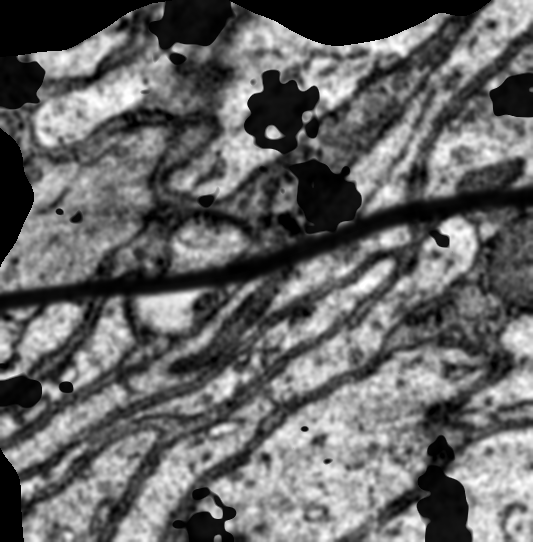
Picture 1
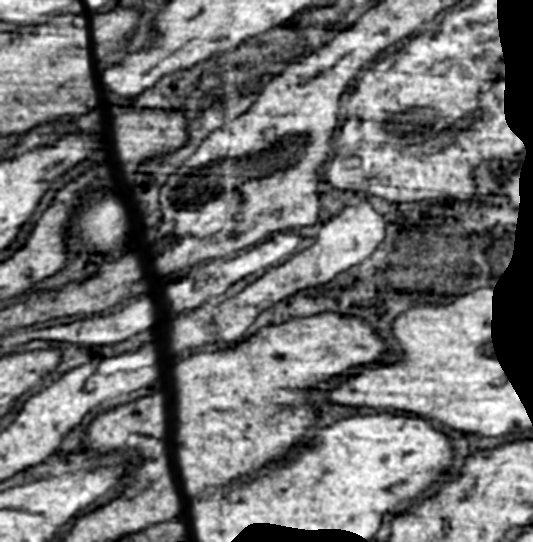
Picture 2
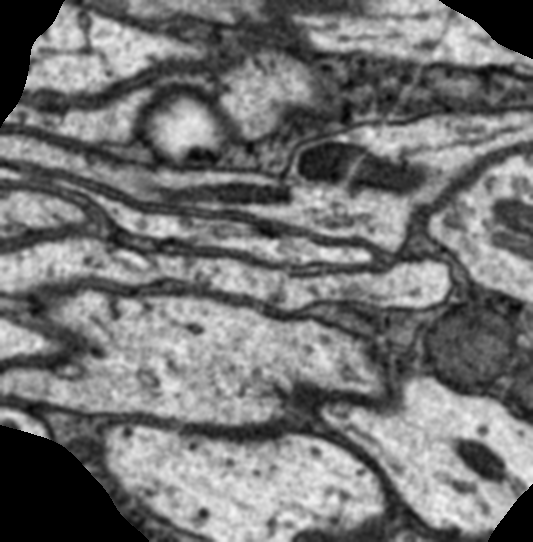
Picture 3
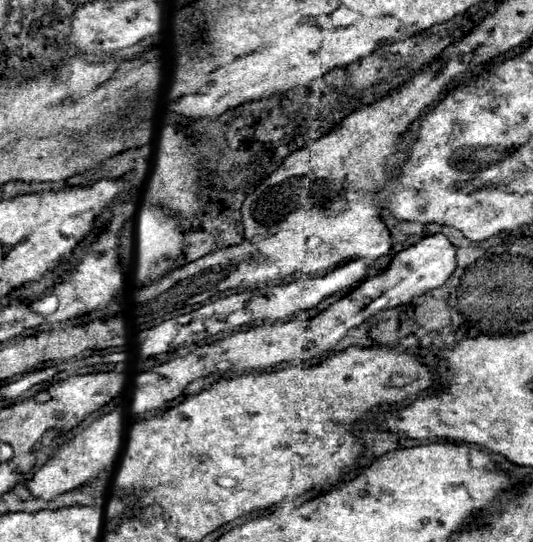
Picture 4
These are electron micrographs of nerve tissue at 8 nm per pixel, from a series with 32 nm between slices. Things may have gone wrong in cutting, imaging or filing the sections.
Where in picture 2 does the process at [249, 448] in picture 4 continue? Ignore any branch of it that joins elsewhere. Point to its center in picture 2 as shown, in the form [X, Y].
[190, 427]

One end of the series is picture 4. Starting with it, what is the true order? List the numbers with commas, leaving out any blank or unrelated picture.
4, 1, 3, 2

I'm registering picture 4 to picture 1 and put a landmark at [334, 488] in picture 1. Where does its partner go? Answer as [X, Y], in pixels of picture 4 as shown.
[254, 462]

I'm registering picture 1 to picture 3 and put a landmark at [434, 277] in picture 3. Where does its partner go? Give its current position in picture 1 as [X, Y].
[456, 232]

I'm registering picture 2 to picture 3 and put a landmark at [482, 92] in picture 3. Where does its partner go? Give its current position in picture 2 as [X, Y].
[301, 40]

